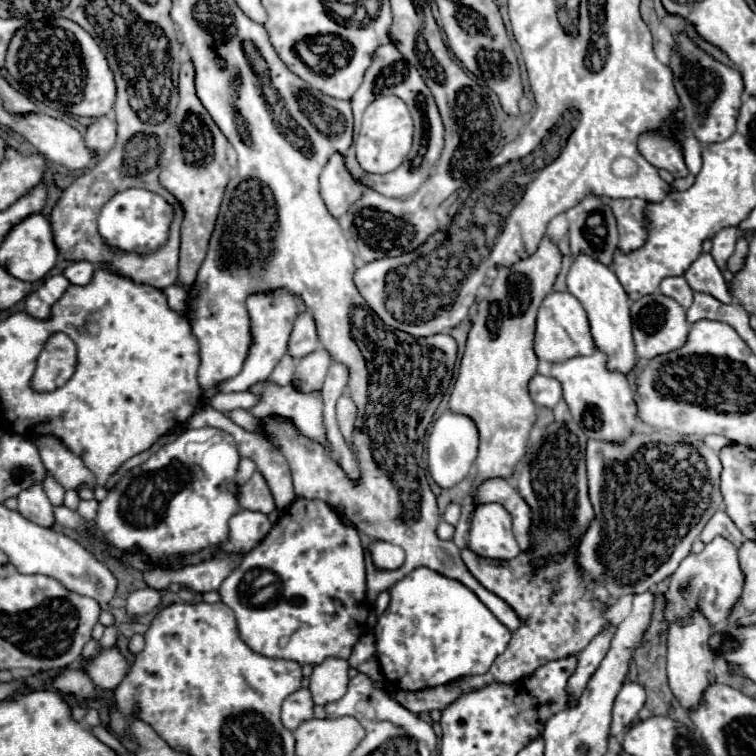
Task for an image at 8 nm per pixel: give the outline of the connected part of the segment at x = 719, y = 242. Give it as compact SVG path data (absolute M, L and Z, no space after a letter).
M724 227L714 239L712 239L712 257L716 261L716 265L720 267L720 271L724 271L722 275L726 279L732 277L732 273L726 267L726 261L730 259L730 255L734 253L734 245L738 239L738 227Z

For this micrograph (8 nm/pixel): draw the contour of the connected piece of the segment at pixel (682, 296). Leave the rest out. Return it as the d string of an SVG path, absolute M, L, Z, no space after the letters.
M666 277L662 283L660 283L660 291L672 299L676 299L684 309L690 307L692 303L692 297L694 297L694 291L690 289L688 281L684 277Z

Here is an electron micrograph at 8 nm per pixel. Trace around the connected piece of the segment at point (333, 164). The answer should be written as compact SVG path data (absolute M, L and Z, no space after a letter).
M334 153L320 175L320 195L328 211L338 217L362 195L362 185L350 179L340 153Z

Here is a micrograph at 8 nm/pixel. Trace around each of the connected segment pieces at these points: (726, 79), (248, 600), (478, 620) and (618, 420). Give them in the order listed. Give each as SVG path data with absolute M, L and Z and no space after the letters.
M684 31L674 39L674 51L670 57L670 69L674 75L674 89L680 97L686 125L700 145L710 145L728 139L734 133L736 117L740 109L740 97L744 93L744 81L736 67L728 67L700 49Z
M296 499L266 539L244 555L240 565L222 581L218 593L222 603L226 603L236 615L242 641L256 653L292 659L300 665L318 665L328 657L348 659L352 647L366 631L368 617L364 549L358 531L346 527L326 503L318 499Z
M418 567L390 589L390 605L374 627L384 679L402 691L422 691L468 675L482 675L506 649L510 629L460 581Z
M594 351L588 357L574 357L562 363L550 365L550 375L558 379L564 387L564 401L568 403L574 421L586 437L600 441L624 441L636 427L636 403L630 381L620 371L610 371L606 367L606 353Z

